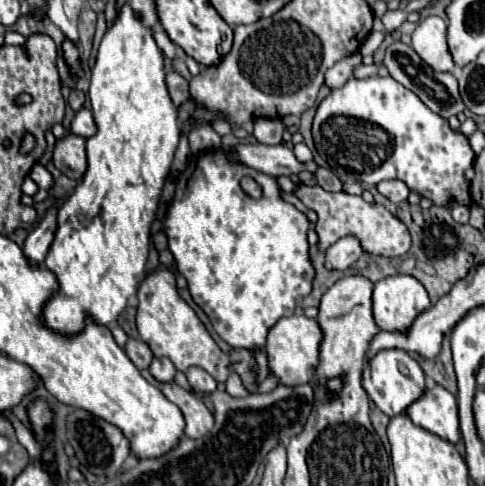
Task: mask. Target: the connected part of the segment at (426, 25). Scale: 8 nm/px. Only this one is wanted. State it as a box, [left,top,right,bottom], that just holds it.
[413,16,455,72]

